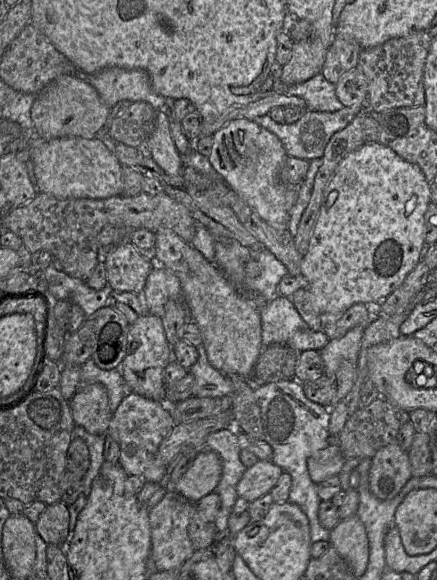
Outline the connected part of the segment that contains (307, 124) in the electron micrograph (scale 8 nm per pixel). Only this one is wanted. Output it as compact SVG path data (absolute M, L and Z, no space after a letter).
M365 105L343 107L335 112L319 112L305 110L299 120L292 124L278 124L269 115L256 117L253 121L275 134L281 141L288 156L311 161L322 158L325 147L332 135L344 129L359 113L366 109Z

